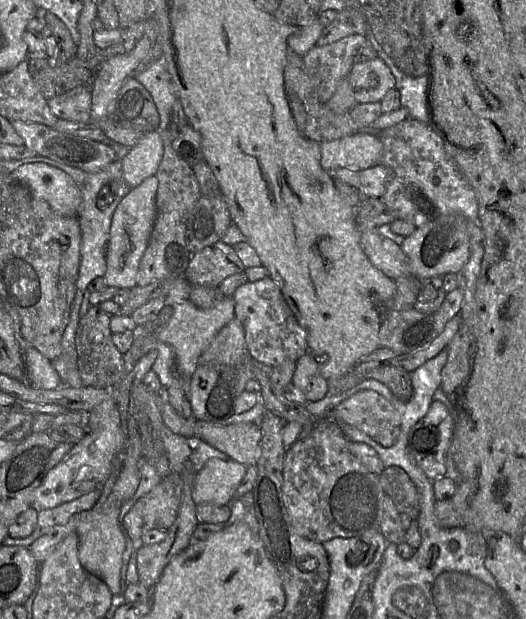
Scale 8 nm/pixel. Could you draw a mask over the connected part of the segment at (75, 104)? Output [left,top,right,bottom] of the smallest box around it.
[48,87,91,124]

